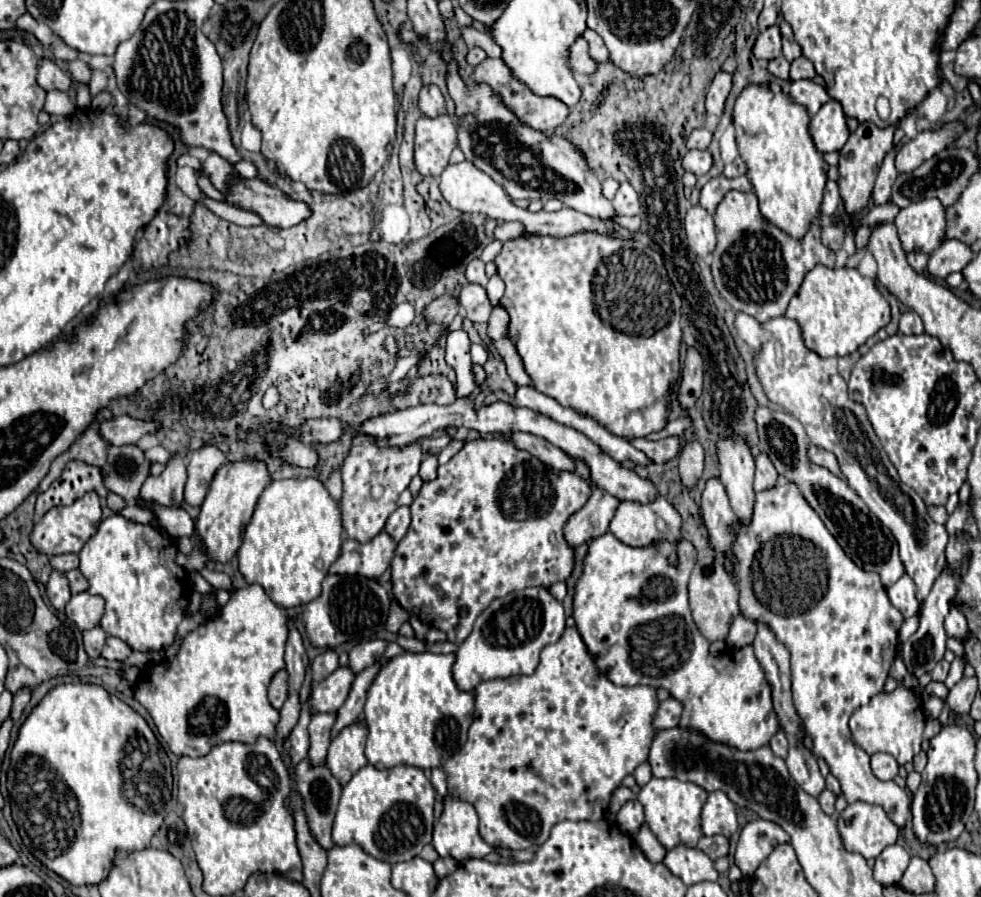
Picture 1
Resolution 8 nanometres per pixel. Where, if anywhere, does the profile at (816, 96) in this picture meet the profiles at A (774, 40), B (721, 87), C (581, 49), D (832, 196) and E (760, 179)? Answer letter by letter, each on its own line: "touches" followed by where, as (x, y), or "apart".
A: apart
B: apart
C: apart
D: apart
E: touches (796, 103)

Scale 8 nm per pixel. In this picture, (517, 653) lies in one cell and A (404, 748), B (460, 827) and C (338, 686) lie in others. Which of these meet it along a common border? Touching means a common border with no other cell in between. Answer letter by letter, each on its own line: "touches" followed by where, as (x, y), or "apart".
A: touches (454, 678)
B: apart
C: apart

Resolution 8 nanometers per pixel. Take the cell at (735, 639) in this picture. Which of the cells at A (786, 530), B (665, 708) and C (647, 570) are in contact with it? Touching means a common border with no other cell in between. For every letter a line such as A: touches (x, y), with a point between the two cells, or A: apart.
A: touches (748, 618)
B: apart
C: touches (740, 648)

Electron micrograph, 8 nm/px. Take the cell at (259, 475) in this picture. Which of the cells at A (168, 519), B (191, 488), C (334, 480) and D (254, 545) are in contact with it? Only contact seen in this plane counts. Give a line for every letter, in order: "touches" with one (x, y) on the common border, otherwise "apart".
A: touches (195, 528)
B: touches (210, 483)
C: apart
D: touches (252, 516)

